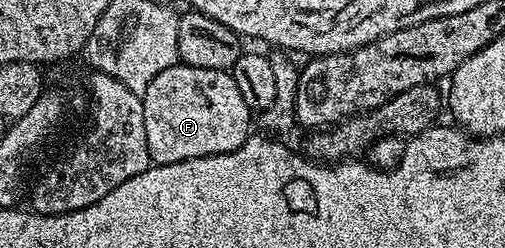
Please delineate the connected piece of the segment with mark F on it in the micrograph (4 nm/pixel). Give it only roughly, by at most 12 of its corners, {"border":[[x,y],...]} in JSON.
{"border":[[163,69],[141,104],[157,165],[251,135],[229,71]]}

